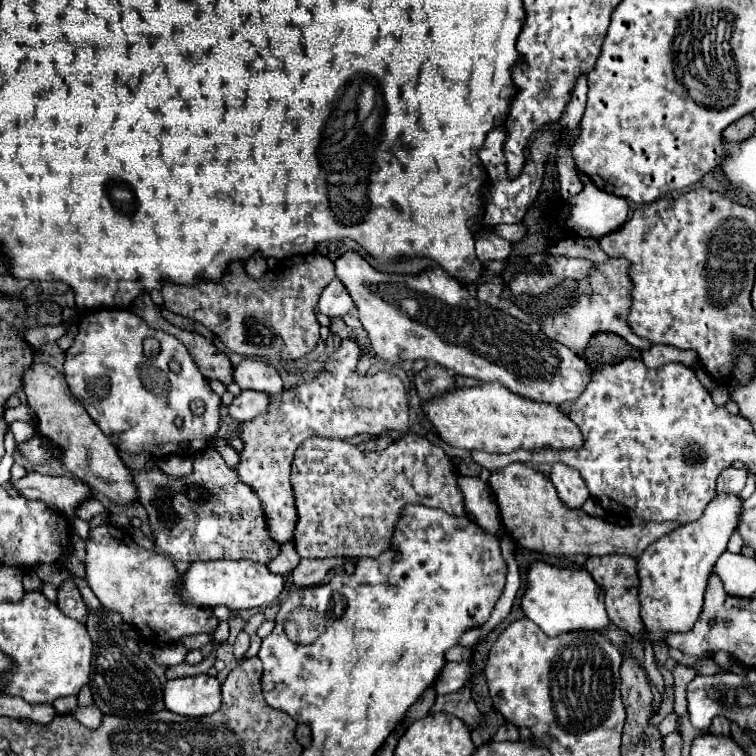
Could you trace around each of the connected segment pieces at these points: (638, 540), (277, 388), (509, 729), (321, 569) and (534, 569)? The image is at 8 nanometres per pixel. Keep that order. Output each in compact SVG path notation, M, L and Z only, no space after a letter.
M508 464L490 474L490 488L496 496L496 504L502 516L506 532L524 548L546 554L628 554L638 558L640 552L660 536L676 530L680 522L642 522L618 526L602 518L588 516L582 508L568 508L560 502L554 484L542 472L528 464Z
M242 358L240 364L234 368L234 382L244 390L258 390L258 392L272 392L278 394L282 392L282 378L278 374L278 370L264 362L264 360L256 360L256 358Z
M506 722L506 724L502 724L502 728L498 730L498 734L492 740L512 740L512 742L516 742L516 740L520 740L520 732L518 732L516 726Z
M300 560L300 564L294 568L292 578L294 578L294 586L298 588L306 588L306 586L318 586L322 584L328 574L336 568L342 568L348 560Z
M534 562L528 568L526 590L522 594L520 608L548 636L568 630L602 630L610 622L604 608L604 590L586 570L556 568L546 562Z

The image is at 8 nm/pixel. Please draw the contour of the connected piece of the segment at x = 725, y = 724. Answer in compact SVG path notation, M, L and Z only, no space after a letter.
M716 716L712 720L712 726L710 726L710 732L712 734L730 734L730 722L724 718L724 716Z

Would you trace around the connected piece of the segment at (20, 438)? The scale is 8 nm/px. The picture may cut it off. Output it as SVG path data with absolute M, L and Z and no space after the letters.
M18 420L10 424L10 430L14 432L14 438L16 438L18 444L24 442L24 440L28 440L28 436L34 434L34 426L32 424L24 424L24 422L18 422Z

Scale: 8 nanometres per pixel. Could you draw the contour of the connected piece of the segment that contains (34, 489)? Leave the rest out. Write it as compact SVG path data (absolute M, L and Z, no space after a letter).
M28 472L20 480L10 480L12 488L26 498L44 500L48 508L74 518L76 506L92 496L92 490L72 476L44 476L38 472Z

